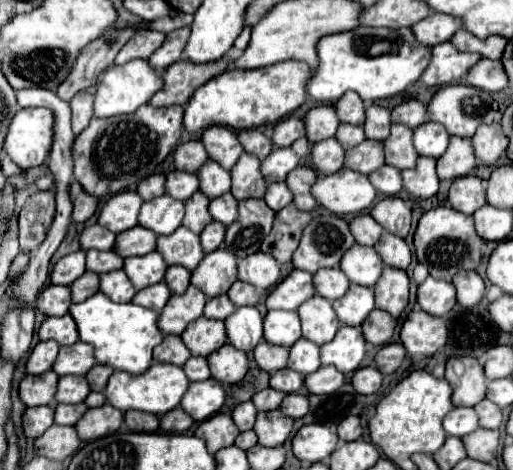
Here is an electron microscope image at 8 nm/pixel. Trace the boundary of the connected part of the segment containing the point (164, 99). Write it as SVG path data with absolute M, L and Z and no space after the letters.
M227 59L211 61L211 63L193 63L193 61L177 61L167 71L163 71L165 85L159 93L149 101L151 105L187 105L195 89L205 85L209 79L221 75L227 69Z

